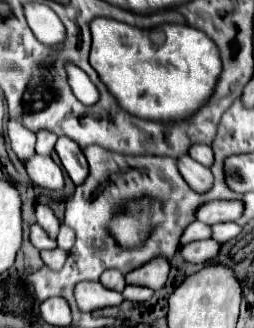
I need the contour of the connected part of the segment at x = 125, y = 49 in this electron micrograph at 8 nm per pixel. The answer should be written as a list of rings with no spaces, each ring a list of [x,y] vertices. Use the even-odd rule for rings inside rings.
[[[95,18],[91,22],[93,48],[89,60],[99,78],[107,84],[119,104],[127,108],[127,112],[143,116],[145,120],[183,120],[183,116],[189,116],[189,112],[199,108],[199,104],[211,96],[211,88],[215,88],[221,68],[219,50],[207,34],[197,28],[189,28],[187,24],[161,24],[157,30],[163,34],[163,40],[155,40],[155,30],[139,30],[119,20]]]

